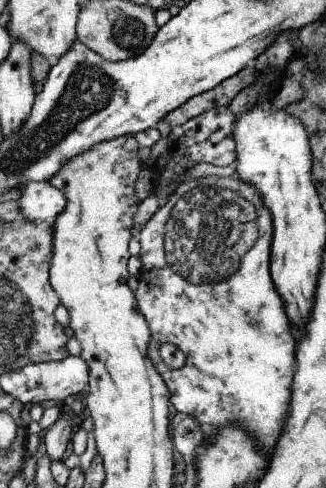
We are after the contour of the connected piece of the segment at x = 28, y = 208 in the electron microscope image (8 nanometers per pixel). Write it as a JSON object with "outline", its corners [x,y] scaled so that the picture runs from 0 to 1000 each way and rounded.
{"outline":[[[92,371],[61,375],[49,410],[58,447],[89,453],[141,453],[190,434],[202,418],[199,402],[147,371]]]}

